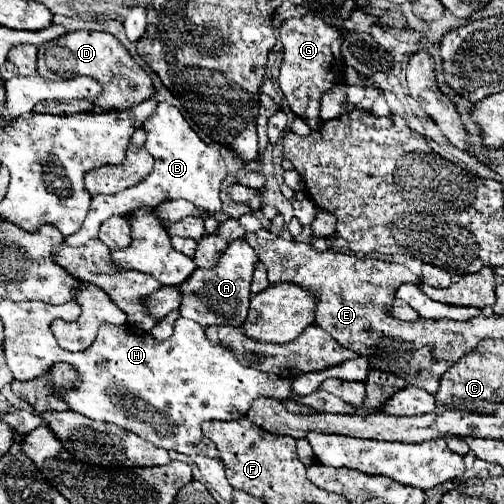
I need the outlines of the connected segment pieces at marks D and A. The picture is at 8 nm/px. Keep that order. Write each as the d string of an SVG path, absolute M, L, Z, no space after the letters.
M77 30L65 38L57 38L39 46L37 74L51 80L67 80L81 74L97 78L103 84L103 92L99 98L93 100L93 104L107 110L127 110L137 102L147 100L153 90L149 74L129 56L125 46L107 32Z
M243 238L229 242L217 266L209 270L197 268L181 286L177 286L177 290L181 292L181 306L179 306L181 316L201 326L211 326L211 324L241 326L249 310L249 300L251 300L249 284L251 284L255 264L257 264L257 256Z

